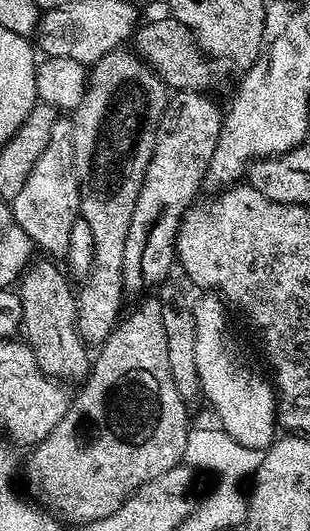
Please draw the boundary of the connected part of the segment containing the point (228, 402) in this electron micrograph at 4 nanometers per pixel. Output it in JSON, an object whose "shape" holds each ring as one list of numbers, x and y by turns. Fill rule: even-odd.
{"shape":[[214,293,203,296,192,303,196,321,196,373,201,394,214,406,221,430,240,441,240,445,265,449,276,438,278,396,274,384,267,376,265,379,260,372,253,371,230,344,230,335,226,332,227,308,223,300]]}

